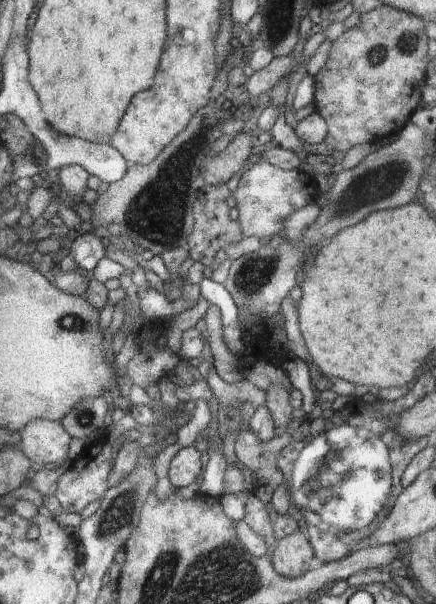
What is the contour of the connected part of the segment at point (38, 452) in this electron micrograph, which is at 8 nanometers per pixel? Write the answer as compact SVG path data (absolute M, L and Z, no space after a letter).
M35 418L22 433L22 448L34 464L60 466L68 460L74 438L62 421Z

